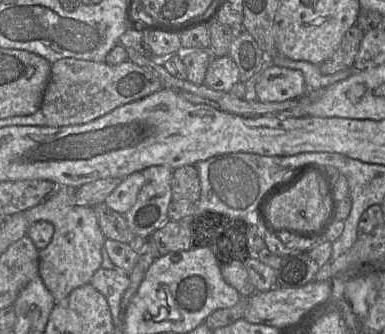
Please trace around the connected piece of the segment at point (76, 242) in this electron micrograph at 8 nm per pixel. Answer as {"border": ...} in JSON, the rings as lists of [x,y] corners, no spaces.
{"border":[[[56,185],[44,201],[23,212],[29,224],[47,221],[54,227],[51,242],[39,250],[39,276],[55,304],[64,300],[74,289],[91,283],[95,272],[102,267],[101,248],[106,237],[93,207],[76,204],[76,190],[72,186]]]}

